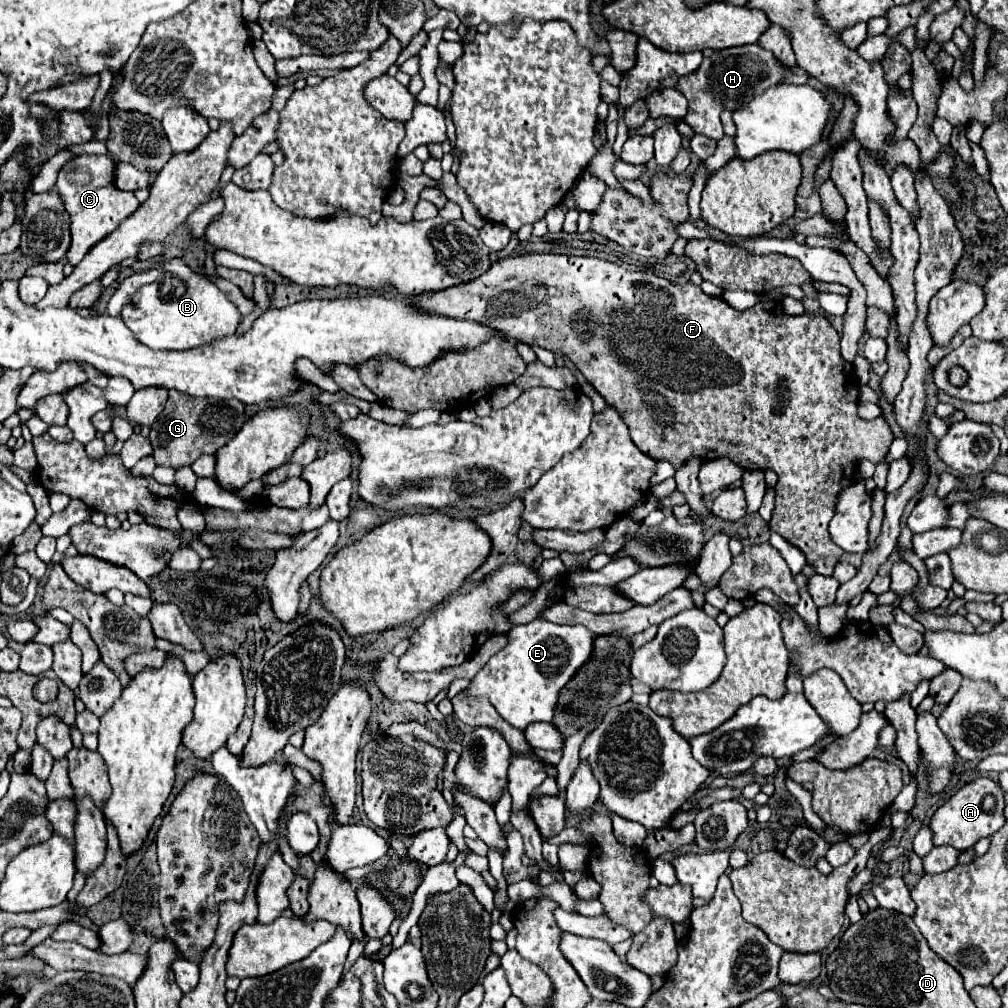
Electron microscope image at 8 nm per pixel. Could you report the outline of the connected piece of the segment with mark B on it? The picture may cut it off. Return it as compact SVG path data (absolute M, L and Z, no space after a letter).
M180 258L164 262L164 276L136 292L130 306L124 306L124 322L134 336L152 350L190 350L208 346L214 340L232 336L240 322L232 302L206 276L192 272Z

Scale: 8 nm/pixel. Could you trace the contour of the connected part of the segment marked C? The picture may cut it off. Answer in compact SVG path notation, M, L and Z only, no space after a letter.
M82 154L76 156L74 160L66 162L62 170L58 172L58 192L64 202L66 212L70 214L72 220L72 244L68 250L68 262L74 266L84 258L84 254L98 242L102 240L108 232L116 230L118 224L130 216L140 202L132 192L124 192L116 188L114 184L114 174L116 174L116 162L110 156L90 156Z

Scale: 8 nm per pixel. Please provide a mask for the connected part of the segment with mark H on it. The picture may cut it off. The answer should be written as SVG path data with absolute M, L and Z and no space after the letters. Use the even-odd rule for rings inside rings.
M748 44L748 46L736 46L718 50L712 56L704 58L700 68L688 76L678 78L676 88L686 96L688 100L688 114L686 124L696 132L704 134L712 140L720 140L724 136L724 128L720 122L720 114L730 110L736 112L744 104L752 100L752 96L758 96L762 92L762 86L766 88L778 86L784 76L788 74L788 66L776 60L776 56L762 48L760 44ZM766 80L766 82L764 82Z

